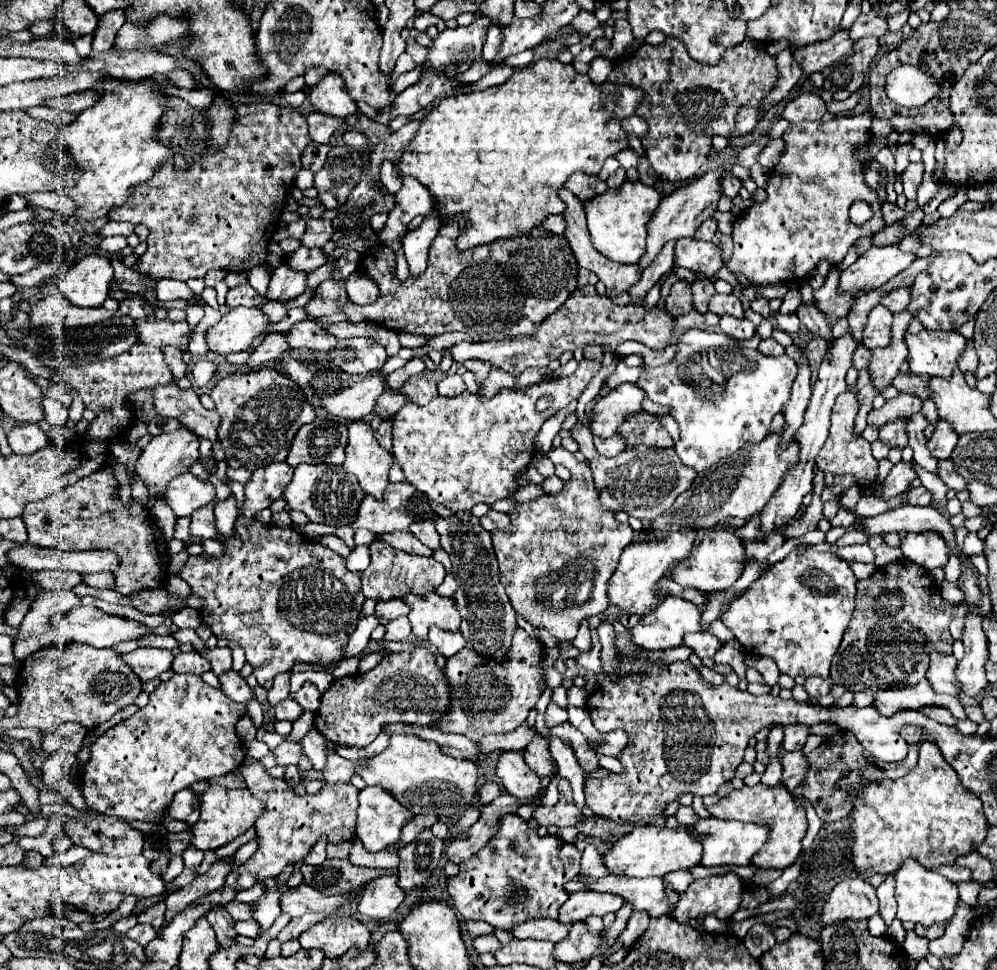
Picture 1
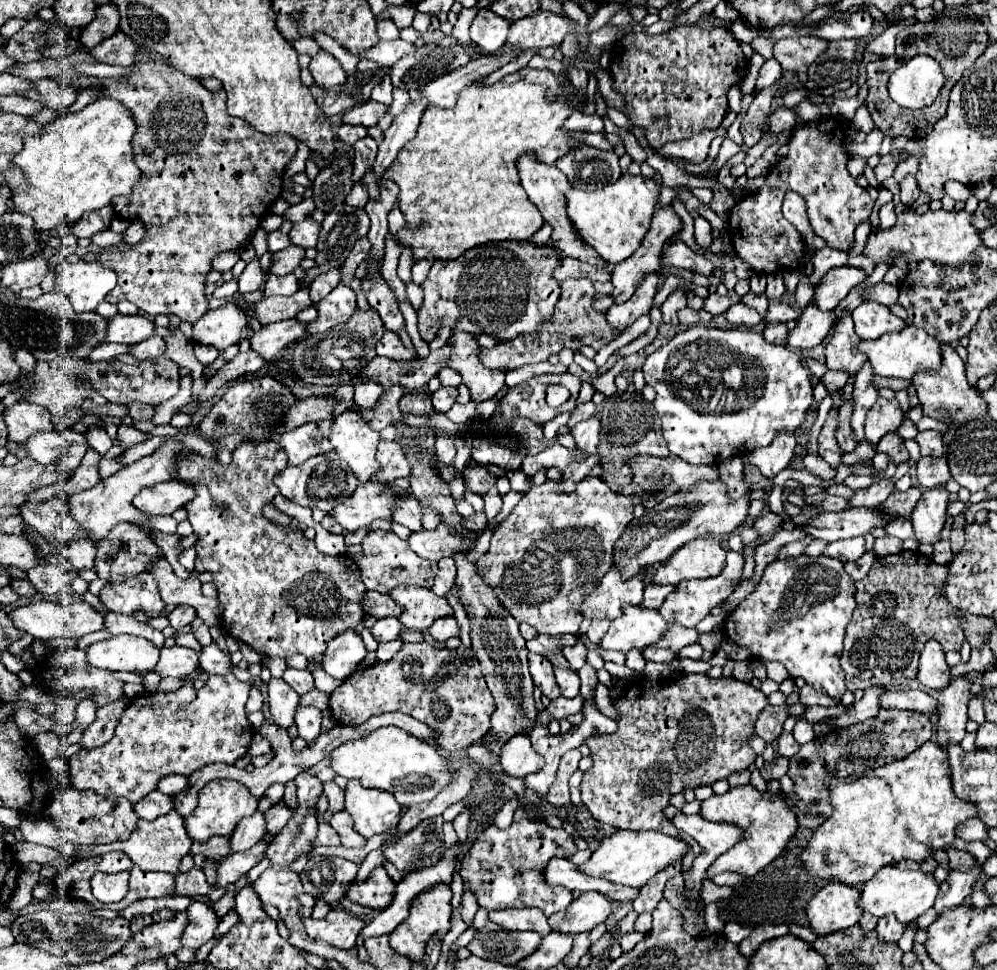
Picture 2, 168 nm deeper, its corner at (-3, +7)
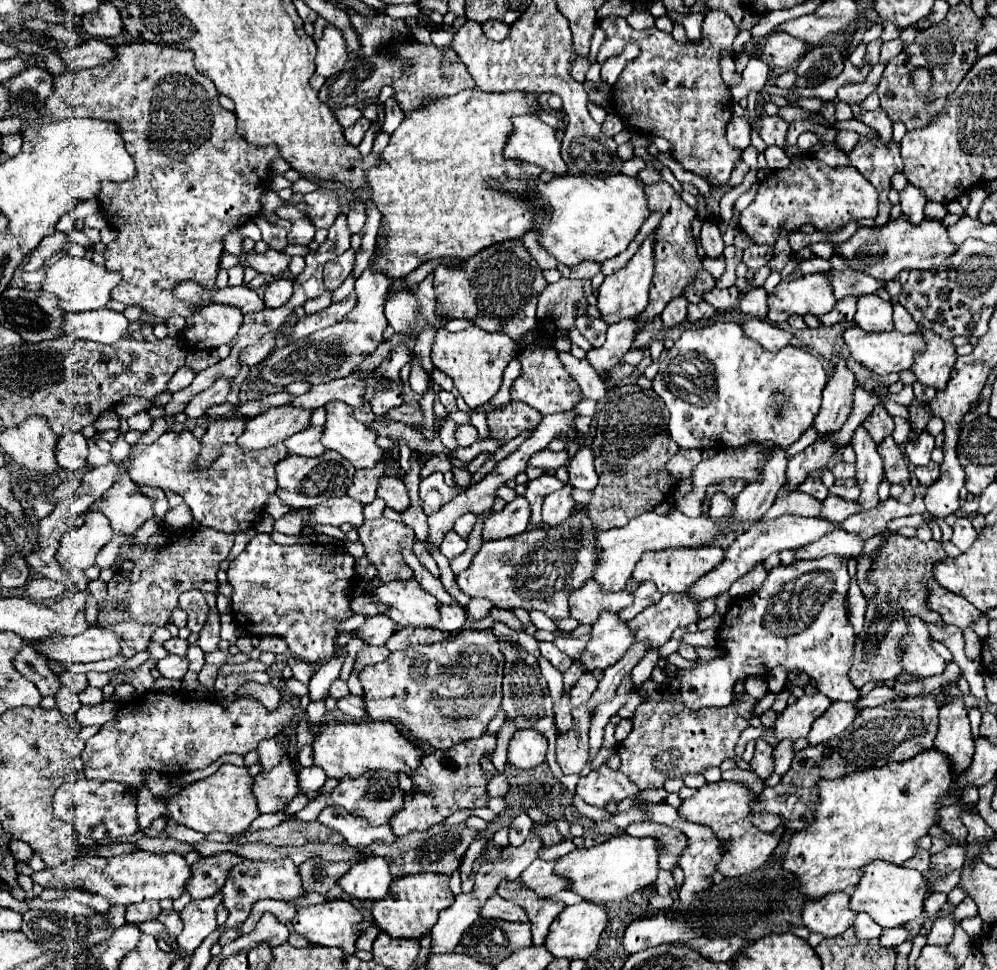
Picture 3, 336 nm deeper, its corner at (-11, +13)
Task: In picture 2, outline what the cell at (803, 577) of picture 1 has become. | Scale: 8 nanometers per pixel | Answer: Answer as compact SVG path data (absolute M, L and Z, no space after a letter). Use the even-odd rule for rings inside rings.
M798 556L798 558L786 558L776 560L768 564L764 570L764 576L758 584L758 588L742 600L736 610L730 614L730 622L726 622L726 634L730 640L734 640L738 646L748 646L752 656L758 656L760 660L778 660L786 666L788 674L792 678L800 676L808 684L816 688L824 688L830 696L840 698L846 690L844 686L844 672L840 668L840 656L842 656L842 640L846 634L846 626L852 620L854 608L856 608L856 586L852 576L844 572L844 564L836 558L828 556Z

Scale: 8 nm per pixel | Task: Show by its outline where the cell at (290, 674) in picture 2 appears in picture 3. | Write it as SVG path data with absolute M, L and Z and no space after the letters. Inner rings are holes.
M292 656L292 658L288 658L288 666L292 668L292 674L294 674L296 680L300 680L302 684L308 684L308 680L312 676L312 668L310 668L308 662Z

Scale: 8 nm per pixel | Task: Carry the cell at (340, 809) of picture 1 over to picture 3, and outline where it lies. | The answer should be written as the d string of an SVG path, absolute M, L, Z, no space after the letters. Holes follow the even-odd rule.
M220 852L214 856L200 858L190 868L190 878L188 884L184 886L184 892L188 892L192 900L214 896L224 886L224 880L228 878L228 870L240 862L244 862L244 858L234 856L230 852Z

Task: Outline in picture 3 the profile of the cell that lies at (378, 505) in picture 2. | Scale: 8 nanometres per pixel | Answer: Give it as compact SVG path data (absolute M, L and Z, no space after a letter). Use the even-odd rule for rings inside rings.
M350 496L328 498L324 504L318 504L316 508L310 508L310 520L304 526L312 530L316 524L340 526L344 522L350 522L354 526L362 526L362 522L364 522L362 504L358 504Z

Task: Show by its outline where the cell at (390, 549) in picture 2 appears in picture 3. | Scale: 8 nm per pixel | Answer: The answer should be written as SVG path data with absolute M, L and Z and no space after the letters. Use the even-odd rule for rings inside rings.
M386 518L364 520L358 538L366 548L368 560L376 566L380 582L412 578L412 570L404 564L400 546L414 546L414 530L402 522Z

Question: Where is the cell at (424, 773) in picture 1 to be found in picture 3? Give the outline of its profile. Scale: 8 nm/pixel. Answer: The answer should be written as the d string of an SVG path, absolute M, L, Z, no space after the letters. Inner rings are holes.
M330 718L320 724L314 734L312 742L312 756L314 766L322 768L328 778L342 778L342 776L360 776L366 770L390 770L394 774L406 772L408 776L420 766L422 750L408 742L392 722L368 722L368 720L340 720Z

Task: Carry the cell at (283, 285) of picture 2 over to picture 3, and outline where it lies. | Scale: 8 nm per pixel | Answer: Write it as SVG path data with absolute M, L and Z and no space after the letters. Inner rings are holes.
M280 278L268 284L264 292L264 304L268 308L280 308L290 300L290 296L292 296L292 282L286 278Z

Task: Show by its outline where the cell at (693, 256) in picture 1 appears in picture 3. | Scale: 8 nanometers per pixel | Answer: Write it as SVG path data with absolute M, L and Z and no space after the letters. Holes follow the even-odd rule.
M666 182L650 184L644 188L644 192L648 192L648 210L662 212L662 220L656 228L656 240L654 240L654 264L656 266L654 266L654 276L650 284L650 302L648 302L648 308L642 312L642 316L638 318L636 334L646 326L646 322L660 316L662 310L668 306L668 302L680 296L684 286L692 282L698 270L702 270L700 256L696 254L696 246L692 240L692 230L690 230L690 222L696 216L696 212Z

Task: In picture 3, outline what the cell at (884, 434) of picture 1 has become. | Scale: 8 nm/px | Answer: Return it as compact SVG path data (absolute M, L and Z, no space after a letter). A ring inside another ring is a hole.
M892 436L884 438L878 444L878 454L884 460L884 480L890 484L902 484L906 486L910 482L910 470L908 460L904 460L904 452L898 448L898 444L892 440Z

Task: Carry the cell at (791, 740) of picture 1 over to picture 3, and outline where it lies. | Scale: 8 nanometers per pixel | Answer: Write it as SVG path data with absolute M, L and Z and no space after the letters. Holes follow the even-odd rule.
M782 740L776 744L774 752L772 752L772 760L774 760L774 774L784 776L792 764L794 758L794 750L792 750L792 742L790 740Z

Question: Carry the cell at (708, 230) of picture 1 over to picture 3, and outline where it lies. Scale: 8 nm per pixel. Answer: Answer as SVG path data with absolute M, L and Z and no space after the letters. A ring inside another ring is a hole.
M704 222L700 242L702 242L702 248L708 258L722 258L724 242L722 242L722 234L714 222Z

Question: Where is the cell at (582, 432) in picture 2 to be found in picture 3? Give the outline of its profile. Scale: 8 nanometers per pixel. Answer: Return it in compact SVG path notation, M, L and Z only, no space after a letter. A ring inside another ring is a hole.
M582 448L570 468L568 468L568 484L572 484L574 488L580 490L594 490L598 484L598 476L594 472L594 458L592 458L592 450L590 448Z

